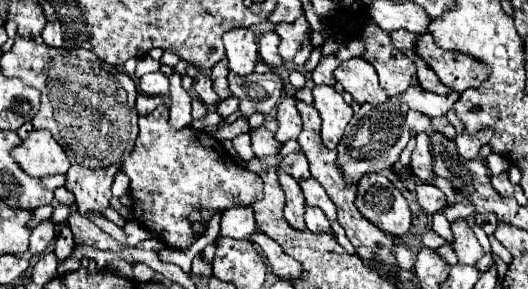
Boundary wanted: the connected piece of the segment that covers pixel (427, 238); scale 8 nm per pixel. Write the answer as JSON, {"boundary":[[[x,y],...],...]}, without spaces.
{"boundary":[[[428,231],[428,233],[424,233],[420,237],[420,245],[422,247],[430,247],[430,249],[438,249],[438,247],[444,245],[444,239],[440,235],[436,235],[434,231]]]}

